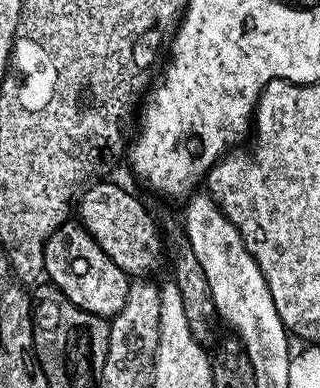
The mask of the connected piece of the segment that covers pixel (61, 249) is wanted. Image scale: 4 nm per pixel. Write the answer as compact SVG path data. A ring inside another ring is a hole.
M78 221L62 223L56 231L51 234L49 241L45 241L45 265L43 274L73 305L85 309L94 315L114 317L125 305L125 293L129 277L93 241L93 237L84 229Z

